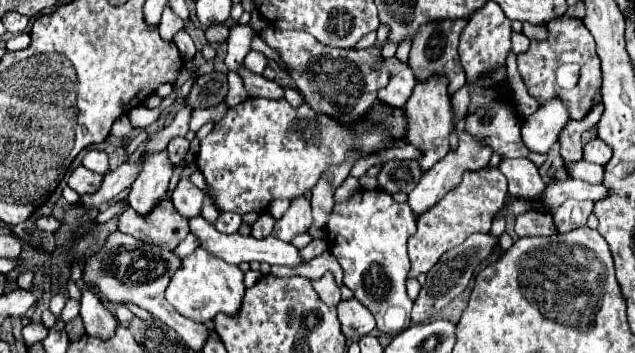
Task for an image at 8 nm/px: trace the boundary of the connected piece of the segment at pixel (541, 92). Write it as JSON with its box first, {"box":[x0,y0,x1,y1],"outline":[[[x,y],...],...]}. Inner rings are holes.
{"box":[517,18,601,120],"outline":[[[555,18],[549,22],[549,38],[545,42],[531,42],[531,48],[517,56],[517,66],[519,66],[519,74],[527,86],[527,92],[539,102],[547,102],[555,96],[559,96],[567,108],[573,120],[583,120],[589,110],[591,110],[591,102],[595,96],[595,90],[601,88],[601,64],[599,64],[599,56],[595,52],[595,40],[591,36],[591,32],[583,26],[581,20],[575,18]],[[565,62],[577,62],[581,66],[581,76],[579,76],[579,86],[575,86],[573,90],[563,90],[557,86],[555,82],[555,70],[565,64]]]}

